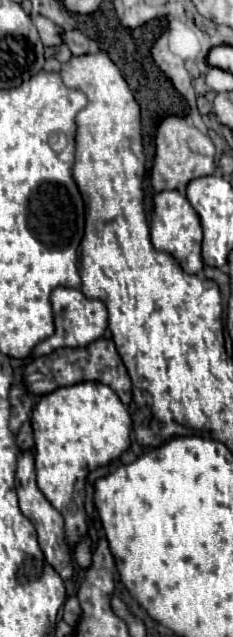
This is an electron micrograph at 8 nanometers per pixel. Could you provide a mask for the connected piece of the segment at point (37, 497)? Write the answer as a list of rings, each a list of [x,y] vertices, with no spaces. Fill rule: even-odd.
[[[32,452],[20,454],[18,456],[18,470],[16,470],[16,490],[18,490],[18,500],[20,500],[20,510],[22,514],[34,524],[36,534],[38,534],[38,544],[44,550],[46,562],[62,576],[62,580],[68,580],[74,572],[72,566],[72,552],[70,546],[66,542],[66,534],[64,534],[64,518],[62,514],[44,498],[44,494],[40,492],[40,488],[36,486],[36,474],[34,474],[34,456]]]

